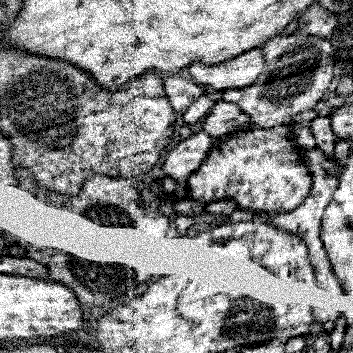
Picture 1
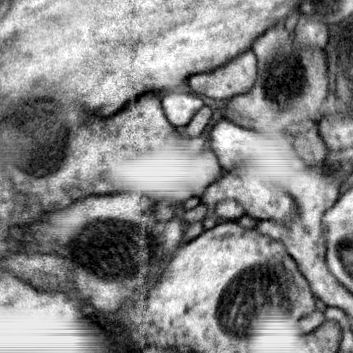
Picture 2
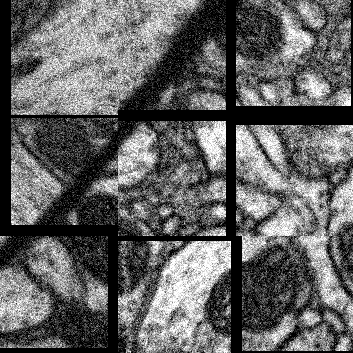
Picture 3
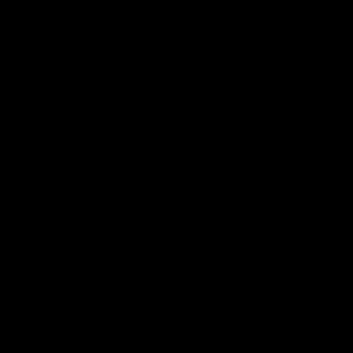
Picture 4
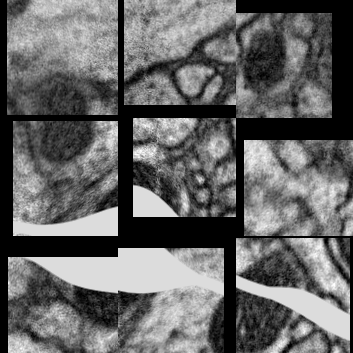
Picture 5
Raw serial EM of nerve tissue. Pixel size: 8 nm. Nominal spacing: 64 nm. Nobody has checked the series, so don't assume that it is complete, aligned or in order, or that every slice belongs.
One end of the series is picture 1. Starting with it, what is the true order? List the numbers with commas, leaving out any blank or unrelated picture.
1, 2, 5, 3

